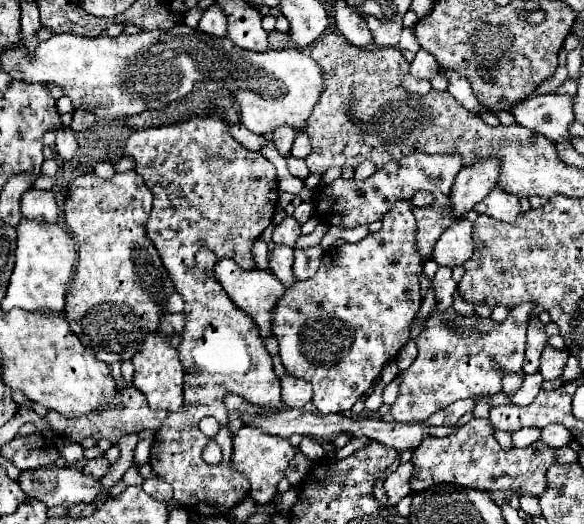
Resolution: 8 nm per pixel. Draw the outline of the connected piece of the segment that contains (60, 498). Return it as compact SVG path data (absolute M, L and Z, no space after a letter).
M46 466L26 470L18 482L28 498L36 498L46 506L70 508L78 502L92 504L100 496L108 496L108 490L102 488L100 480L82 474L76 468Z

